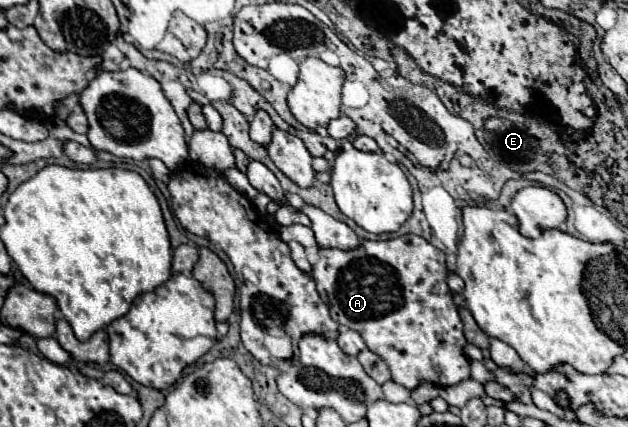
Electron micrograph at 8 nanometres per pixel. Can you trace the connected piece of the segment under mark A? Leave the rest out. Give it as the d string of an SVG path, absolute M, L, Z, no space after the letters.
M402 235L388 241L362 241L350 251L320 249L318 255L320 259L312 269L312 279L320 297L328 303L330 317L362 335L366 347L386 361L394 383L412 391L422 381L448 387L470 379L470 363L462 351L466 345L462 321L448 287L446 255L438 247L420 235Z

